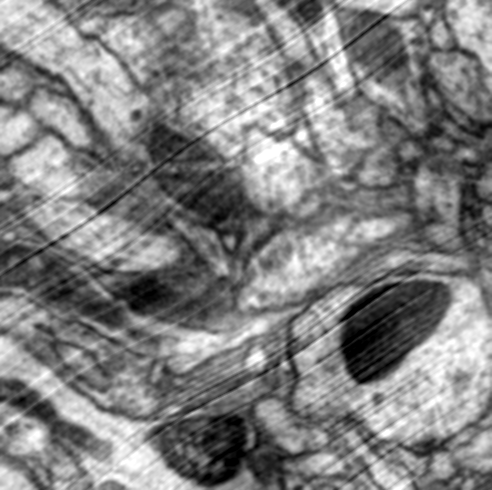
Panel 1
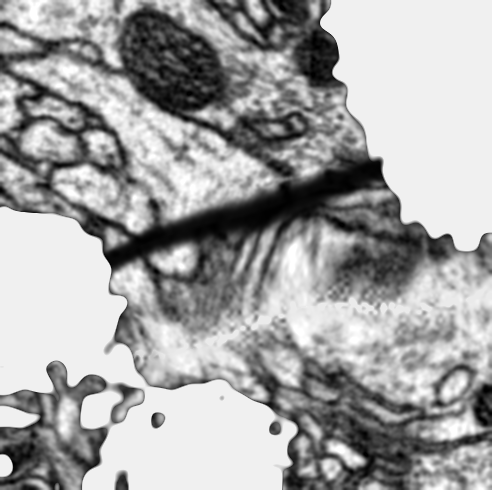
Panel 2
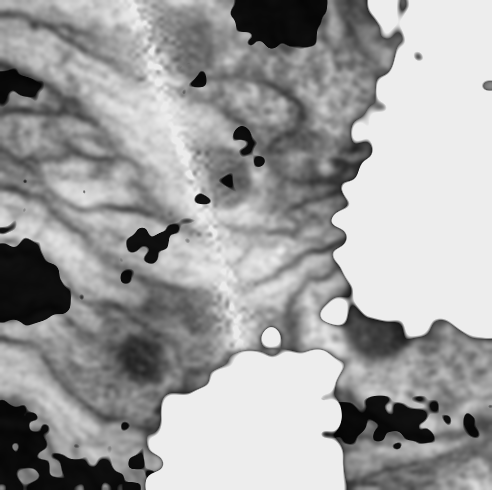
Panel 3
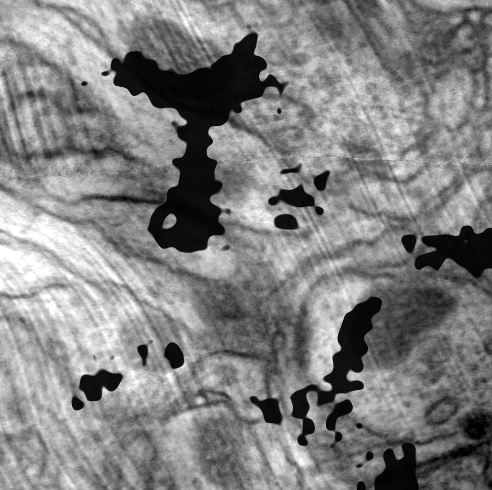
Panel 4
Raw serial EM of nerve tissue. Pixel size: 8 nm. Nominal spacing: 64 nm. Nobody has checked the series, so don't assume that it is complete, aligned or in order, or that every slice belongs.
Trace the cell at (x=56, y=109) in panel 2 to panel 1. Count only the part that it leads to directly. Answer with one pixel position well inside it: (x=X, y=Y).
(x=10, y=87)

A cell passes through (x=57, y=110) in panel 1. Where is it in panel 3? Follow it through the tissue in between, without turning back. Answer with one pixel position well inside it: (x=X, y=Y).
(x=81, y=135)

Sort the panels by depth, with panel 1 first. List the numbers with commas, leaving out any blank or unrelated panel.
1, 3, 4, 2

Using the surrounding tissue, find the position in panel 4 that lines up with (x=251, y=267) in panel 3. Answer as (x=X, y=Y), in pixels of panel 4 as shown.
(x=267, y=271)

